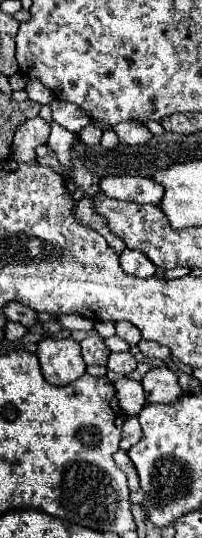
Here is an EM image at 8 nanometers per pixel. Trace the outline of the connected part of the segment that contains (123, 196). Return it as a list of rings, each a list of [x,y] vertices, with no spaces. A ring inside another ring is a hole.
[[[102,177],[100,189],[106,197],[142,205],[156,205],[164,195],[164,189],[148,177]]]

